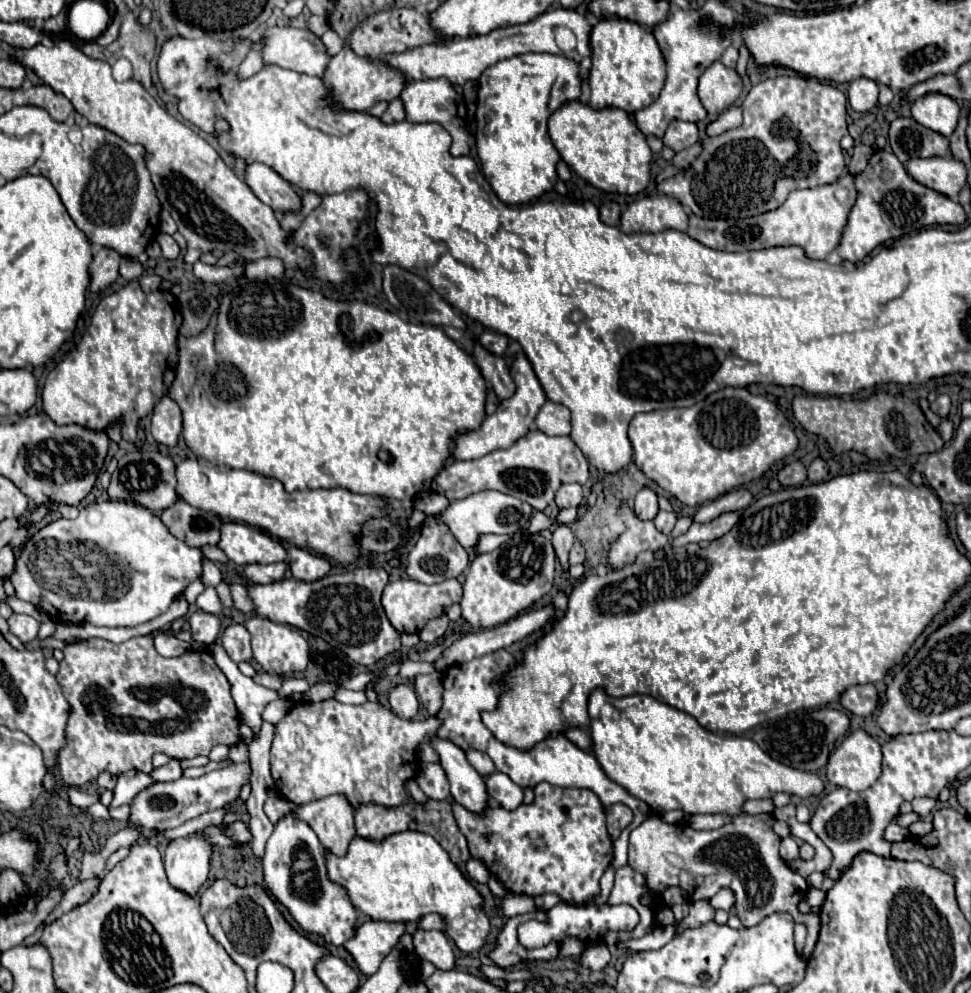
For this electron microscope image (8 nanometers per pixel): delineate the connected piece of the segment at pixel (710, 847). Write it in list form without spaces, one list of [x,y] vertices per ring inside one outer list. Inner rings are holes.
[[[739,814],[739,816],[733,816],[733,820],[729,824],[721,826],[717,830],[701,830],[701,832],[697,832],[697,830],[685,826],[685,824],[665,824],[659,816],[649,816],[641,826],[637,826],[631,832],[631,838],[629,838],[629,866],[633,870],[641,872],[647,878],[647,884],[655,894],[661,894],[669,886],[683,886],[689,892],[689,896],[695,898],[695,902],[697,902],[697,900],[705,900],[705,896],[709,896],[709,894],[717,894],[719,888],[733,890],[737,916],[743,922],[743,926],[747,926],[747,928],[757,926],[765,916],[771,916],[775,912],[791,914],[797,924],[805,924],[805,928],[807,928],[807,946],[803,950],[803,958],[809,960],[811,952],[815,950],[817,938],[819,938],[821,920],[819,920],[819,914],[805,914],[803,916],[797,910],[797,904],[803,900],[803,896],[805,896],[809,886],[779,856],[781,838],[771,830],[773,822],[775,822],[775,818],[771,814],[757,814],[757,816]],[[671,856],[677,858],[679,868],[673,868],[669,864]]]

